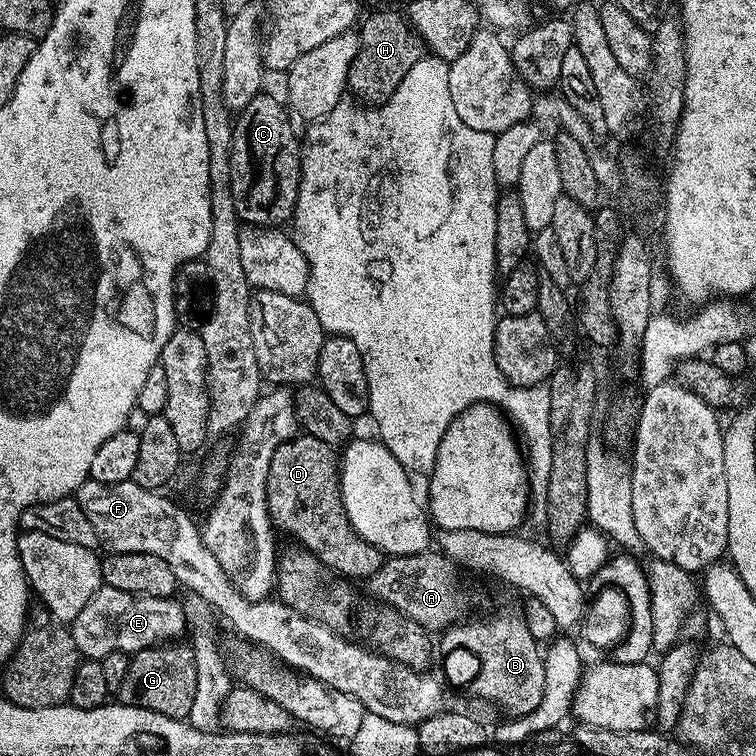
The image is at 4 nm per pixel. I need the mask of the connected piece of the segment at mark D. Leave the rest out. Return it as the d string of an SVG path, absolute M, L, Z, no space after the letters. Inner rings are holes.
M297 435L288 440L278 450L274 450L274 458L270 458L270 474L266 478L266 498L268 499L268 516L273 525L280 528L288 536L293 536L295 543L310 554L317 556L325 569L341 572L341 577L353 576L363 581L380 569L382 554L374 546L362 539L352 529L344 513L344 504L340 501L340 469L338 452L333 445L322 442L313 436Z

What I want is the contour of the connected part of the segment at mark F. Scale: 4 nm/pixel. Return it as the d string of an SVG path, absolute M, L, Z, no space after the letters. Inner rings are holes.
M90 478L86 483L81 484L79 490L74 493L74 499L83 514L89 519L97 543L101 549L104 548L103 551L110 554L152 554L154 557L160 558L173 571L177 585L185 587L191 591L189 592L191 595L211 605L213 611L216 611L222 618L224 616L230 622L231 626L241 635L239 636L241 639L263 648L287 667L320 682L325 682L328 686L333 686L336 690L341 690L352 698L357 698L367 713L378 714L378 718L387 718L390 722L419 726L426 718L437 716L438 713L445 711L445 685L439 679L436 681L432 676L424 676L428 674L423 671L410 669L404 664L394 662L389 656L382 656L362 644L360 646L352 643L354 641L351 639L330 631L324 624L302 615L278 598L250 600L242 595L227 578L226 572L218 563L218 558L210 553L209 548L205 545L197 521L195 524L182 507L162 495L164 494L155 489L138 486L132 480L108 484Z

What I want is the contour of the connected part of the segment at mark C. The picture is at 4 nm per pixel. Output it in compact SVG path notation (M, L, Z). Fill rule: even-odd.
M267 94L255 96L250 106L239 112L234 120L230 186L236 213L248 226L274 228L287 225L296 209L302 144L298 136L296 140L289 109L281 101L280 104Z

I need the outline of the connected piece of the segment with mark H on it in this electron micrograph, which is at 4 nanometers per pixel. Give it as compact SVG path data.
M376 12L367 16L362 20L364 32L359 33L360 49L348 71L347 91L353 92L361 105L379 106L392 97L394 90L398 90L402 78L406 78L406 70L424 59L426 49L403 15Z

